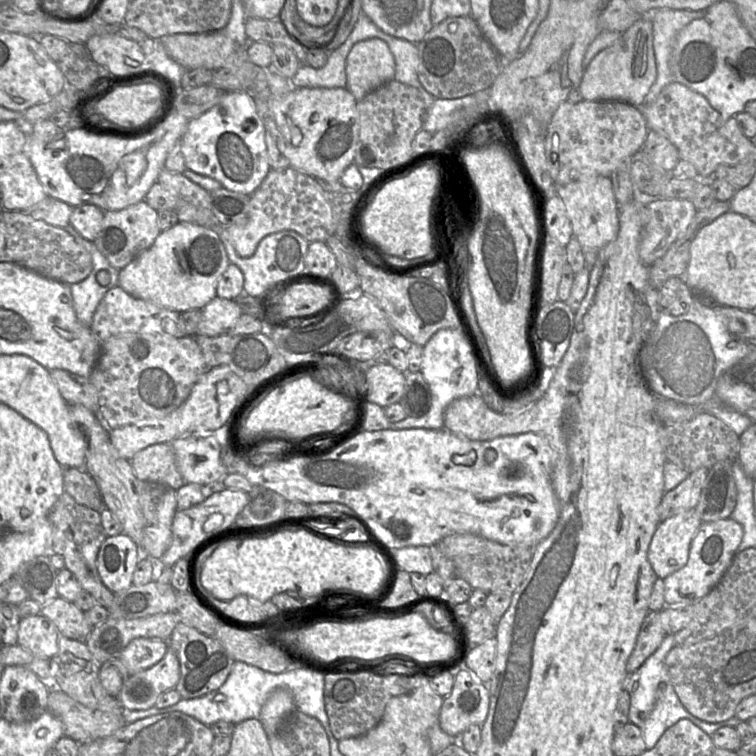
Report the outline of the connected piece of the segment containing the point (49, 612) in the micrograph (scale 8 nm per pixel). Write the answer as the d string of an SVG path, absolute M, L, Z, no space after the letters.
M60 596L42 605L40 614L55 624L60 636L80 642L86 642L93 628L82 610Z

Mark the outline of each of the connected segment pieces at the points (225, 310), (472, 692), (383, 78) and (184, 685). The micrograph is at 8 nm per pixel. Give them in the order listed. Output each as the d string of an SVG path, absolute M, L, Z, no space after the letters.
M216 296L201 309L196 336L225 334L242 314L236 301Z
M462 667L450 695L443 699L439 726L446 734L459 738L471 725L482 725L488 711L488 686Z
M370 38L357 42L346 60L346 88L357 101L394 79L395 60L386 42Z
M181 621L168 640L169 648L175 651L180 663L180 679L175 689L183 699L199 698L218 690L226 682L235 663L235 659L214 637L207 636Z

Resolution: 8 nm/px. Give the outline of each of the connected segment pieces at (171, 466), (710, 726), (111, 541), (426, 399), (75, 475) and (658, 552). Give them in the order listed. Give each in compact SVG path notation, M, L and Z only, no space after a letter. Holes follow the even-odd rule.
M170 443L148 446L137 452L130 463L141 481L164 484L175 490L186 483L177 469L175 453Z
M667 634L658 649L636 671L630 673L625 682L625 690L630 694L629 722L642 730L648 750L656 745L669 727L682 719L688 719L710 736L722 727L736 728L742 722L740 719L732 717L726 721L708 723L696 718L685 709L674 690L665 664L666 655L675 645L674 634ZM661 683L665 683L665 686L660 687Z
M125 533L108 536L102 543L96 560L98 574L104 585L112 593L131 587L141 556L139 546Z
M405 372L405 389L400 404L407 417L424 416L431 405L431 392L421 372Z
M64 469L64 489L76 502L94 510L102 510L104 502L94 478L84 469Z
M694 509L659 523L648 549L648 560L658 578L664 579L686 565L692 540L701 524Z

